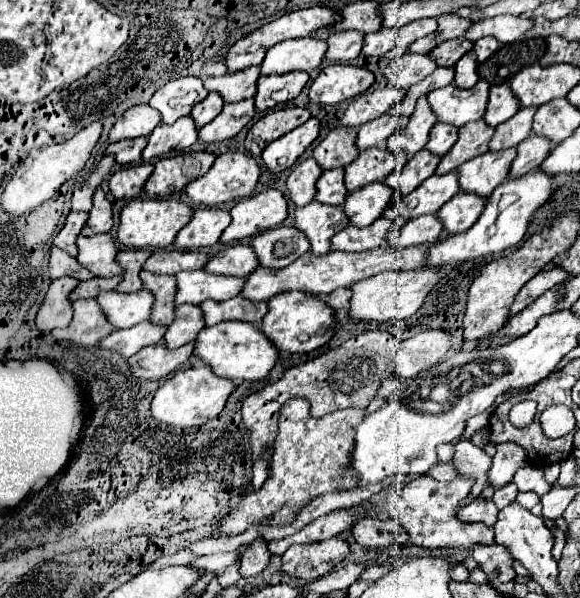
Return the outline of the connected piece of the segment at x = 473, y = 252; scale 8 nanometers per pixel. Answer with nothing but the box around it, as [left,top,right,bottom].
[427,168,555,266]

